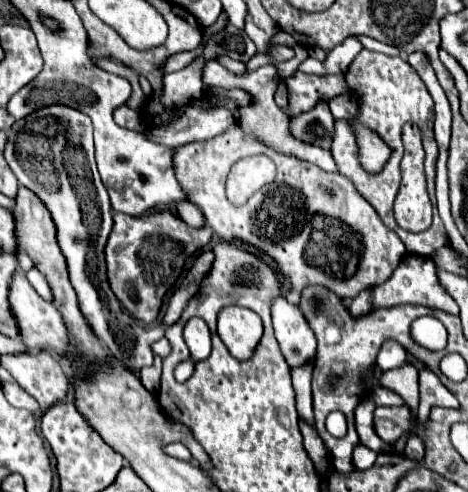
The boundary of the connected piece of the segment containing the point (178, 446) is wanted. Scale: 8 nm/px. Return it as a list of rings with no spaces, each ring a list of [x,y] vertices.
[[[169,443],[169,445],[165,447],[165,451],[167,451],[171,457],[183,459],[183,461],[191,461],[191,453],[189,453],[189,449],[187,449],[183,443]]]

